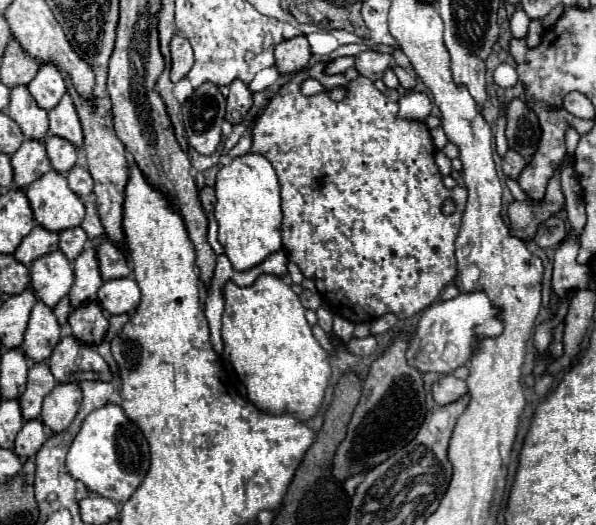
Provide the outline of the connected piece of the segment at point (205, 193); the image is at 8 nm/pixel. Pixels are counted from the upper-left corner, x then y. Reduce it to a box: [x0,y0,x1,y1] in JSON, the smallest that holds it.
[200,187,216,213]

